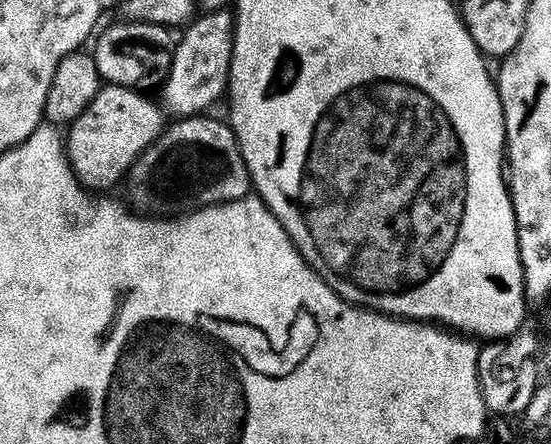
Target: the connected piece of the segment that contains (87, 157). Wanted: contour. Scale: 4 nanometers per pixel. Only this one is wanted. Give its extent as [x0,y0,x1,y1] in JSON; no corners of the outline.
[69,85,163,192]

